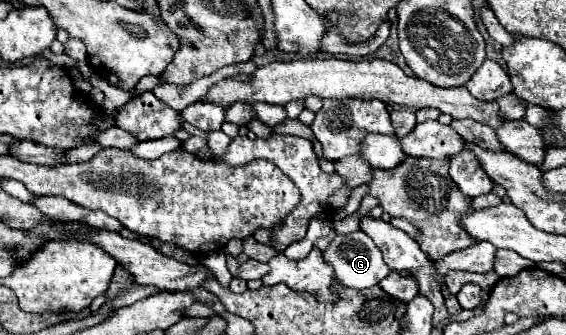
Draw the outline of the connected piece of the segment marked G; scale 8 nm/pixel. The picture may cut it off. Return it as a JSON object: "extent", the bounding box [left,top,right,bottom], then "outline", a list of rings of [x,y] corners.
{"extent":[330,230,390,290],"outline":[[[362,230],[344,238],[336,238],[330,256],[340,274],[336,278],[340,278],[344,286],[356,290],[370,288],[390,274],[390,268],[382,260],[380,248],[376,248],[372,238],[366,236]]]}

